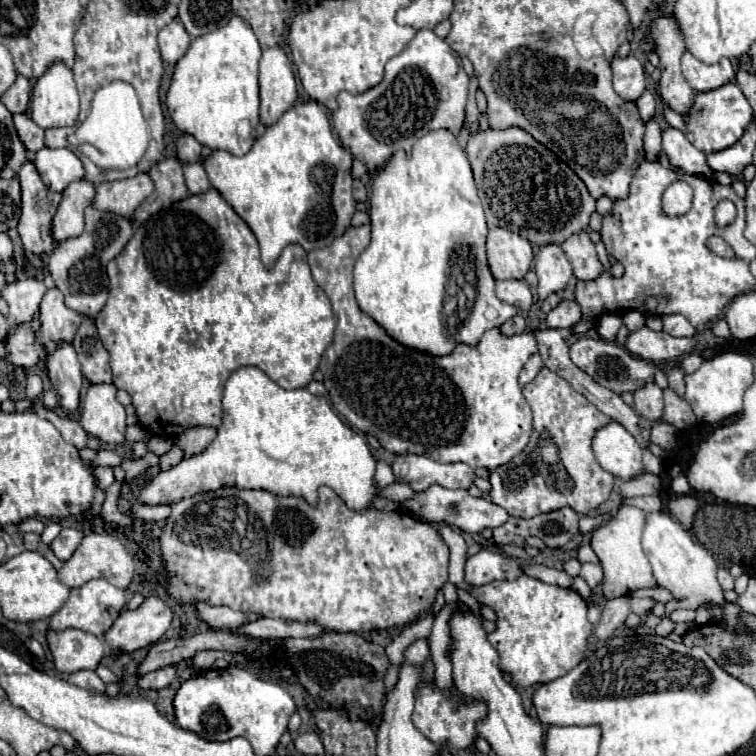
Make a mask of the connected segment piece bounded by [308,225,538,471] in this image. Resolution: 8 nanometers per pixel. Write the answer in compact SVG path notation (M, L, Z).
M370 225L348 227L346 233L338 237L330 247L308 253L312 277L318 287L328 295L336 317L334 343L326 349L320 361L320 371L324 375L324 385L330 393L332 407L352 427L362 433L374 435L384 449L396 455L416 453L440 463L460 461L472 467L486 467L490 471L510 463L528 445L532 433L532 411L522 395L522 387L518 385L518 375L526 359L538 353L532 329L514 337L502 335L500 329L490 329L480 339L478 347L458 345L450 355L444 357L434 357L402 347L374 319L364 315L354 299L352 269L368 243Z

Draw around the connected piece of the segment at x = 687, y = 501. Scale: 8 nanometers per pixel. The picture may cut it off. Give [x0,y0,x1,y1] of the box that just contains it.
[668,495,698,529]

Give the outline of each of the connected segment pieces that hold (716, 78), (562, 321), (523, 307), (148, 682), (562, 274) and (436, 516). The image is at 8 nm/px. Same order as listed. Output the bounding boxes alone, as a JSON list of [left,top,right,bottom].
[[682,53,736,93],[546,299,582,329],[496,279,534,313],[138,667,176,689],[534,243,572,299],[402,485,508,533]]

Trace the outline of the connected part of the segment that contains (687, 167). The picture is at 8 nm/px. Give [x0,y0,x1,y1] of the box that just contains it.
[662,127,714,179]

